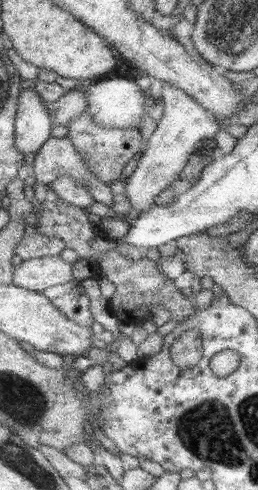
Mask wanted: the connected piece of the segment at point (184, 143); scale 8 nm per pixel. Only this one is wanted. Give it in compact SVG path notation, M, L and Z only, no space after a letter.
M163 83L163 92L159 100L164 106L163 117L158 121L157 128L145 145L144 153L140 155L142 161L138 171L130 175L125 184L124 194L137 214L150 210L155 205L156 196L170 186L170 183L180 179L180 173L184 171L190 155L198 151L202 141L214 139L216 133L223 130L216 122L215 115L206 111L192 95L188 95L182 89L176 89L170 83Z

